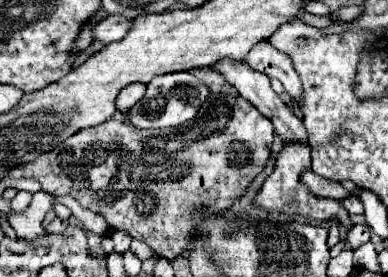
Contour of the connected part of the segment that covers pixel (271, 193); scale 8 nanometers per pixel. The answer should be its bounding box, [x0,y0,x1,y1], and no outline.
[255,144,349,226]

